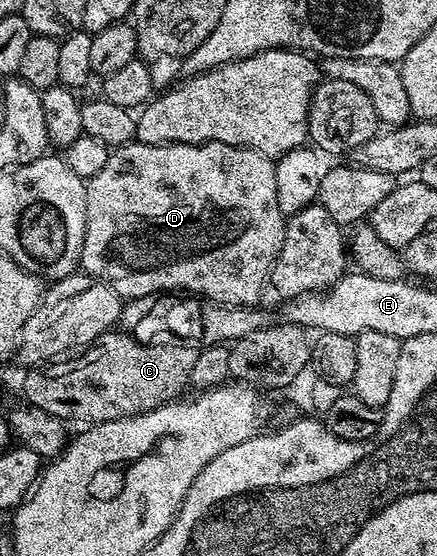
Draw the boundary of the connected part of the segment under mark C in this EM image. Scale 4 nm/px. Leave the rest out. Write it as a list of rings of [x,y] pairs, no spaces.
[[[107,331],[93,342],[94,353],[85,357],[81,352],[69,359],[58,359],[45,367],[34,367],[22,381],[25,399],[31,406],[42,408],[48,415],[82,423],[114,421],[118,417],[135,417],[152,411],[161,405],[169,405],[183,396],[186,384],[191,384],[192,371],[196,367],[199,350],[190,343],[172,345],[145,345],[125,331]]]

